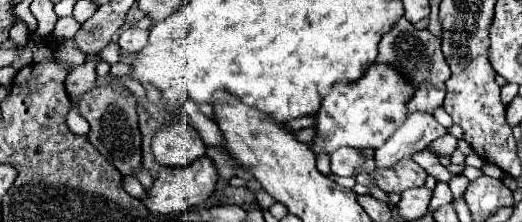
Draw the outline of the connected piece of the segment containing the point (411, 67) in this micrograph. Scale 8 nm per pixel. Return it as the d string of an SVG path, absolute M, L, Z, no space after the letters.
M406 17L396 21L392 29L382 37L378 45L378 57L376 63L392 65L402 77L414 87L412 97L406 103L406 115L412 115L416 111L434 115L438 107L442 107L444 93L446 93L446 79L450 77L450 67L440 51L440 39L432 35L428 29L418 31Z

